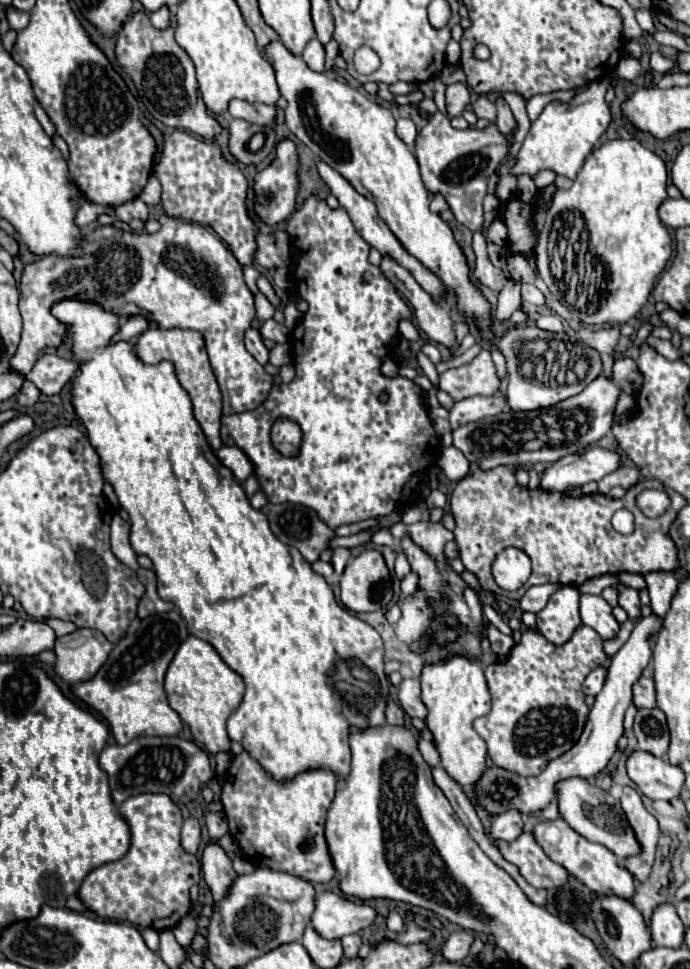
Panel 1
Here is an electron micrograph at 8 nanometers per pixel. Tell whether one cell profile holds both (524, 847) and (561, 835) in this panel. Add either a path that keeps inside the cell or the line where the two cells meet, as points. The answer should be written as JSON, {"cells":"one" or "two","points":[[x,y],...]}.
{"cells":"two","points":[[531,829],[536,842],[542,847],[542,850],[554,862],[564,866],[570,872],[572,880]]}

